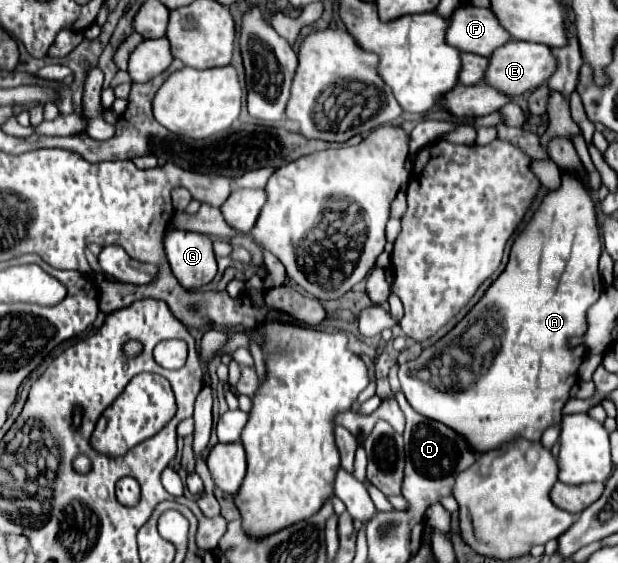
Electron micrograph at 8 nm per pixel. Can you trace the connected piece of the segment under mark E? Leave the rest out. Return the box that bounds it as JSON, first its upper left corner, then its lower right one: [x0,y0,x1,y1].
[483,39,555,97]

